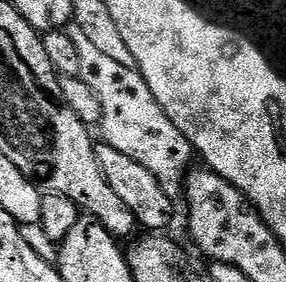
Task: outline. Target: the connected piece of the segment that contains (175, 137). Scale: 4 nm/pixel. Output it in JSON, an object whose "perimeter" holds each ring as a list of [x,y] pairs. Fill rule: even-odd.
{"perimeter":[[[73,19],[66,24],[64,30],[79,52],[79,79],[84,81],[100,100],[102,120],[98,129],[99,132],[102,131],[103,142],[148,169],[170,198],[179,198],[185,190],[186,177],[192,165],[190,163],[194,161],[191,143],[184,137],[184,133],[169,121],[168,115],[164,113],[156,97],[152,96],[148,83],[137,69],[129,69],[103,54]]]}

